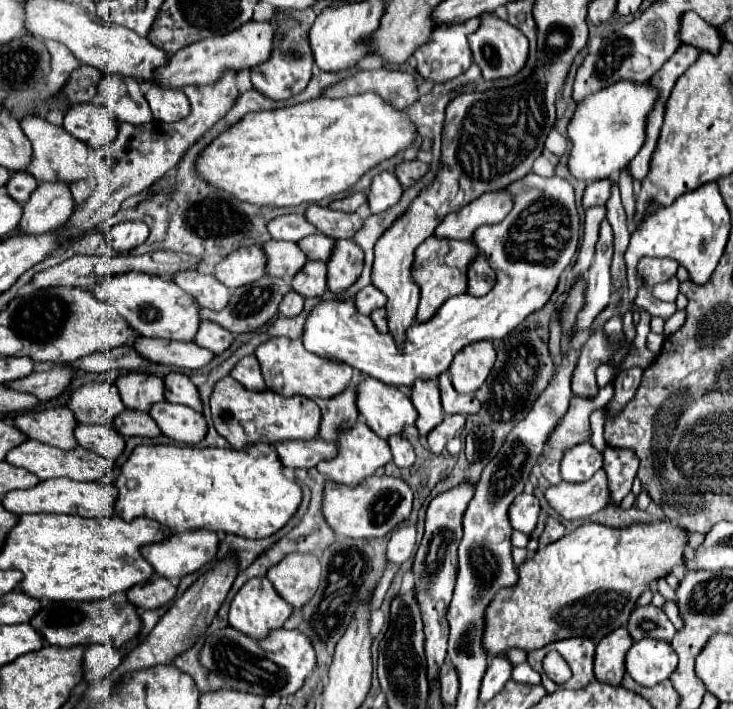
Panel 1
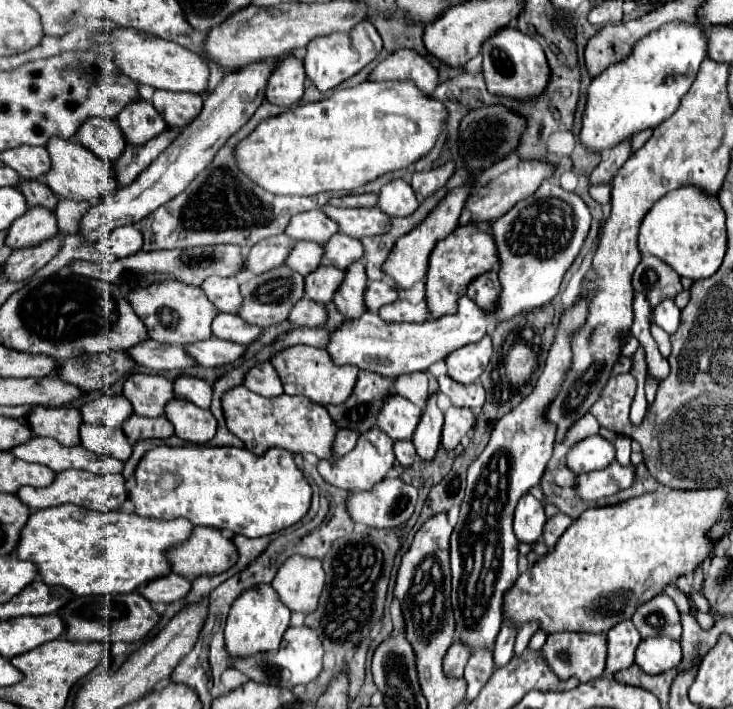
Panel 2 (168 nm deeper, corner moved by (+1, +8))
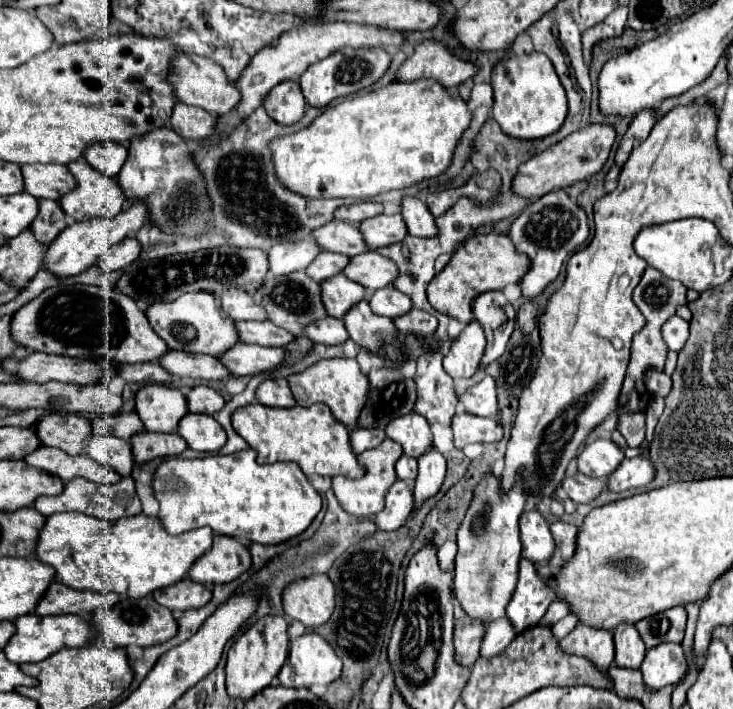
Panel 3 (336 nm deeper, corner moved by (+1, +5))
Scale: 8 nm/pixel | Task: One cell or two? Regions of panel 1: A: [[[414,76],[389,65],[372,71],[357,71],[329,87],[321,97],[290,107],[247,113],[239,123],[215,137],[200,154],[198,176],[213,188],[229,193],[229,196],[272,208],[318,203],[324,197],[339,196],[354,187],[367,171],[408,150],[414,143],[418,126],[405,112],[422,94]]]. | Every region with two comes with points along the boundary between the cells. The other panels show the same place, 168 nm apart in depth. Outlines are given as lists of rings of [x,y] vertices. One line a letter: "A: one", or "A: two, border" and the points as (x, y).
A: two, border (323, 96), (341, 97), (366, 91), (376, 92), (396, 108), (404, 110)

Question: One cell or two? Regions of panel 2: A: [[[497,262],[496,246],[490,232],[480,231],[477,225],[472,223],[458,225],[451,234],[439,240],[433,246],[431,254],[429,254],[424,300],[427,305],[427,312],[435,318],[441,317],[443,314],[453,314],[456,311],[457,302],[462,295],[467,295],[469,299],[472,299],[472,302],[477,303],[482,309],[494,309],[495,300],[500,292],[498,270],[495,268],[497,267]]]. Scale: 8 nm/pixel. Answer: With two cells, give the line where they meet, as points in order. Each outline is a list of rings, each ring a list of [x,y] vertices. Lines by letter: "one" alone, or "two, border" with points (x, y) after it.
A: two, border (494, 268), (487, 269), (475, 276), (466, 286), (466, 294)

